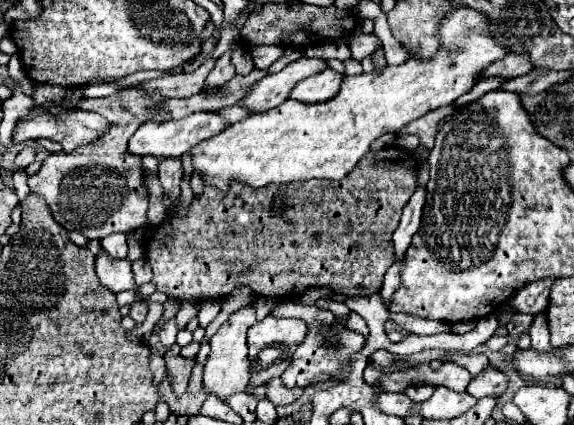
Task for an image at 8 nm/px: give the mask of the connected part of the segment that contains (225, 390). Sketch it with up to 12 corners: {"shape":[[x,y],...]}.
{"shape":[[243,306],[211,338],[203,386],[227,400],[249,382]]}

